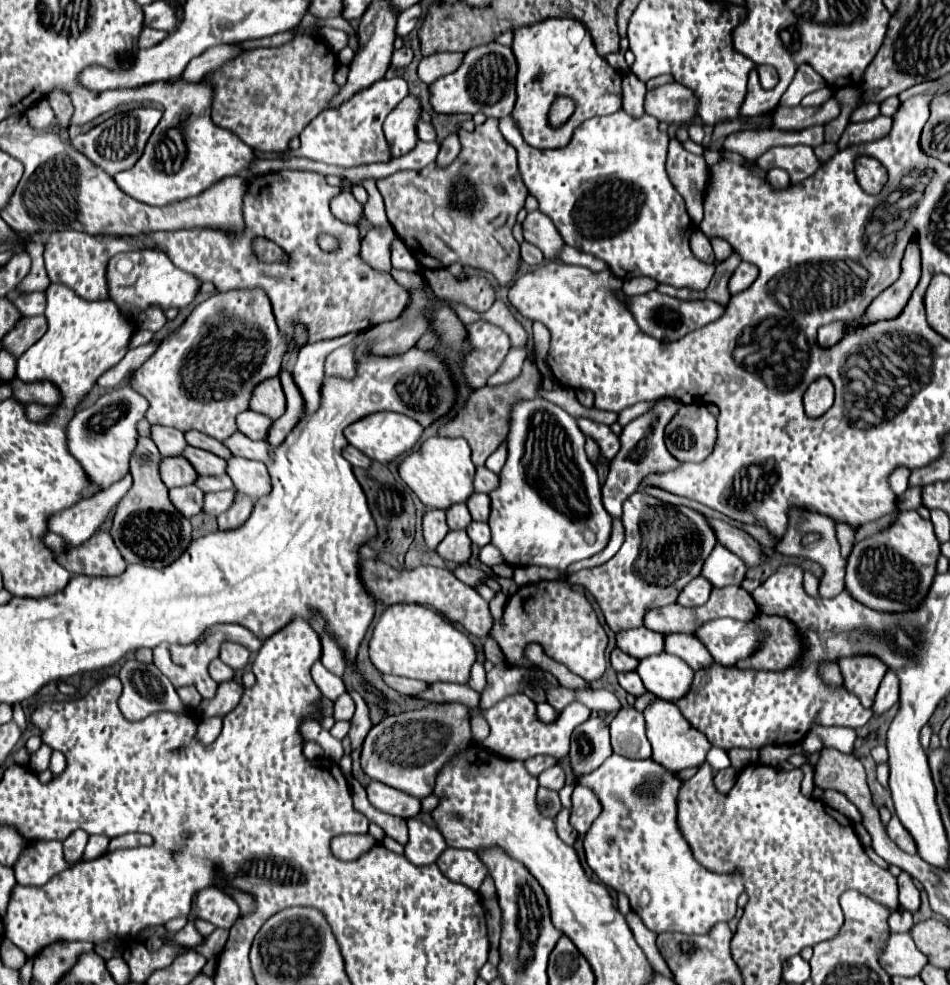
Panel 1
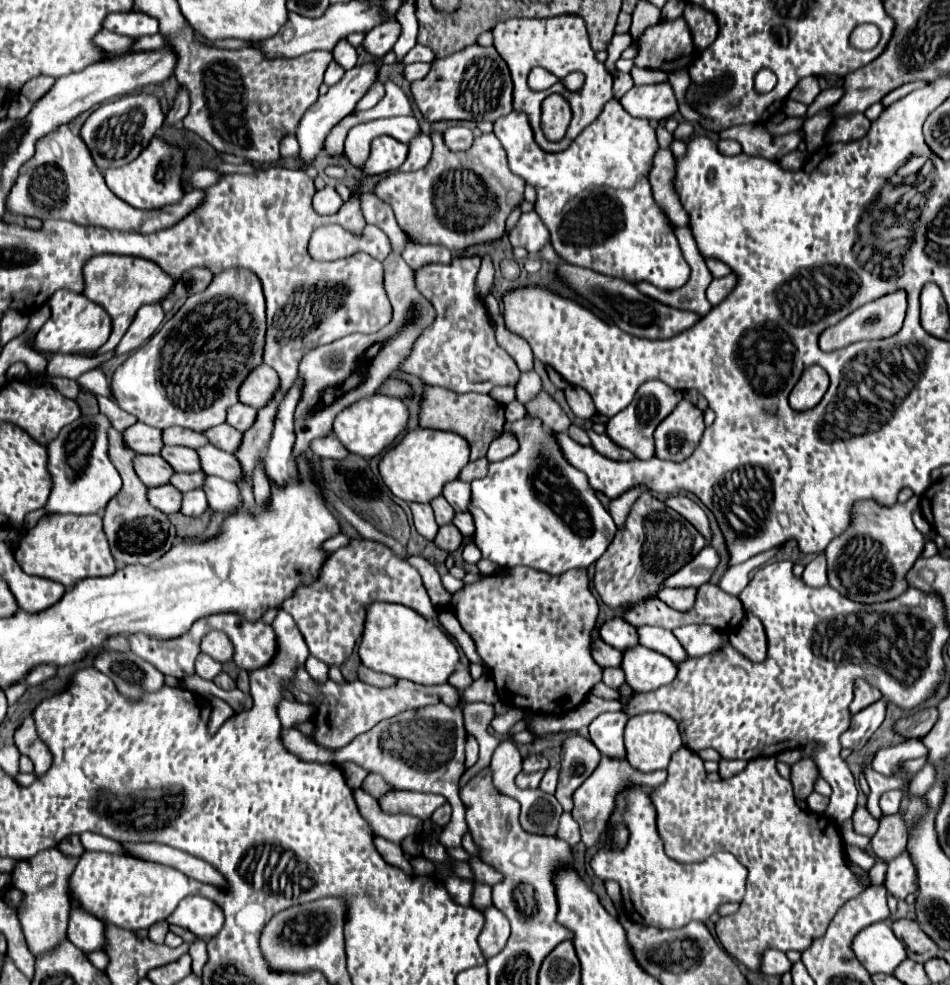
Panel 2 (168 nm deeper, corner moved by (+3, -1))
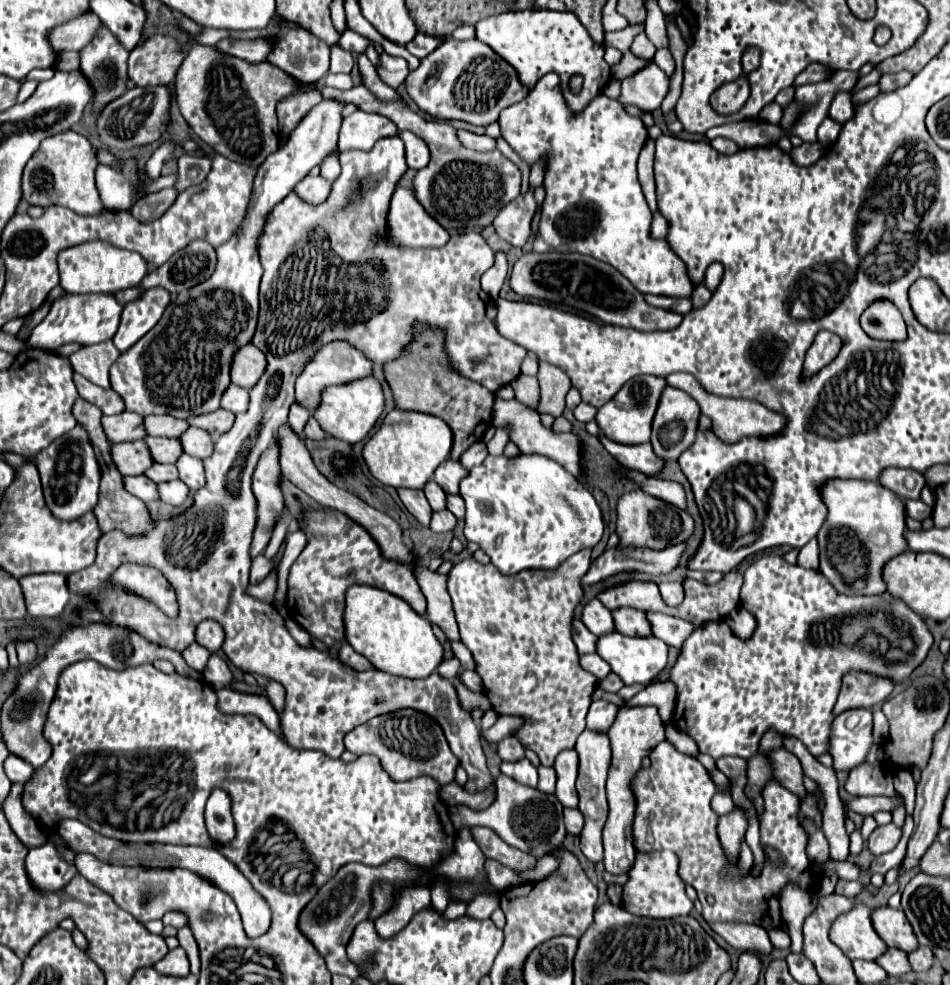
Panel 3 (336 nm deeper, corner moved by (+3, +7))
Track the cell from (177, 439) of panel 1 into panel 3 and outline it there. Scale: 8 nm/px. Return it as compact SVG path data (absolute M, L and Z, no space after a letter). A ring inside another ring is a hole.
M122 412L118 416L104 416L102 426L112 444L146 440L146 436L148 436L144 432L144 418L140 414L132 414L132 412Z

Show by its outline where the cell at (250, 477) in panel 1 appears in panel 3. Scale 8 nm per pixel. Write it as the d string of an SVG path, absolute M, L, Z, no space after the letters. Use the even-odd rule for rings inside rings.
M188 428L182 436L180 436L180 442L182 442L182 448L186 454L190 456L196 456L200 460L212 456L212 436L200 428Z

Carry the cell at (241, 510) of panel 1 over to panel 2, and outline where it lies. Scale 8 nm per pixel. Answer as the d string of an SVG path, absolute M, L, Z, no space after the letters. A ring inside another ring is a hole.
M206 476L202 490L212 510L234 512L240 506L240 492L236 492L236 484L228 480L222 480L218 476Z

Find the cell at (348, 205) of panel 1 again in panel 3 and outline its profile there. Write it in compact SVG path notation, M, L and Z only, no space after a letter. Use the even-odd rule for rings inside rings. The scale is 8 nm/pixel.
M306 176L296 184L296 194L308 202L308 204L320 204L328 198L328 192L332 192L332 184L324 180L322 176Z

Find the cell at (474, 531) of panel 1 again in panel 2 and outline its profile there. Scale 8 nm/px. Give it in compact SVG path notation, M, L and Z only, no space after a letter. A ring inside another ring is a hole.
M458 512L454 516L452 524L462 532L462 536L472 536L472 532L474 532L474 520L472 520L470 512Z

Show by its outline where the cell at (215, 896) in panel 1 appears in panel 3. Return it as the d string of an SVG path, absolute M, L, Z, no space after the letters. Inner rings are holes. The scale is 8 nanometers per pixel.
M168 912L168 914L164 914L162 922L176 926L176 928L182 928L182 926L188 926L188 916L184 912Z

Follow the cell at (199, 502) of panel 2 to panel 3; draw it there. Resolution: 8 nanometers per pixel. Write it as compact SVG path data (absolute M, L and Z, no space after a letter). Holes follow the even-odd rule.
M182 480L162 482L162 484L158 484L158 490L160 490L160 498L172 506L182 506L190 496L190 488L186 484L182 484Z

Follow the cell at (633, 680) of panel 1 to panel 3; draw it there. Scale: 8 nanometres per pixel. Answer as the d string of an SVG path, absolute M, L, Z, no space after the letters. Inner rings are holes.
M584 654L584 656L580 656L580 664L582 664L584 670L592 672L598 680L604 680L610 674L608 662L604 658L600 658L598 654Z

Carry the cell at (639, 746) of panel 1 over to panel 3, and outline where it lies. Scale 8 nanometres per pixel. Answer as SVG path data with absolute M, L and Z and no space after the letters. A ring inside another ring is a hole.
M596 700L590 704L590 710L588 710L588 718L586 718L586 728L592 730L592 732L600 732L600 734L608 734L610 726L614 724L616 720L616 712L620 708L612 702L606 702L606 700Z

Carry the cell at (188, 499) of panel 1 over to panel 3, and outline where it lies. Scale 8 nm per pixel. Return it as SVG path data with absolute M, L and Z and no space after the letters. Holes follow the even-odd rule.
M144 474L142 476L126 476L124 478L124 486L126 486L128 492L132 492L134 496L138 496L144 502L160 500L160 496L156 492L158 484L152 482L152 480L148 480L148 476L144 476Z

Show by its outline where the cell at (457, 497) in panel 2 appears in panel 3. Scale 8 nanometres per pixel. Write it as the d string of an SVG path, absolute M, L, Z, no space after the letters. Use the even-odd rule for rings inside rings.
M448 460L446 464L440 464L434 472L434 482L446 492L446 494L458 494L458 484L460 480L468 474L468 470L458 464L458 462L452 462Z

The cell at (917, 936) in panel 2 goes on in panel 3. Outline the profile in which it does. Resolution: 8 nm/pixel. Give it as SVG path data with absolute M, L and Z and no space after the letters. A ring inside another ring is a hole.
M890 906L876 908L872 912L872 922L880 938L890 948L900 948L904 952L914 952L920 944L916 940L916 934L912 932L912 926L908 924L908 918L902 910L894 910Z

